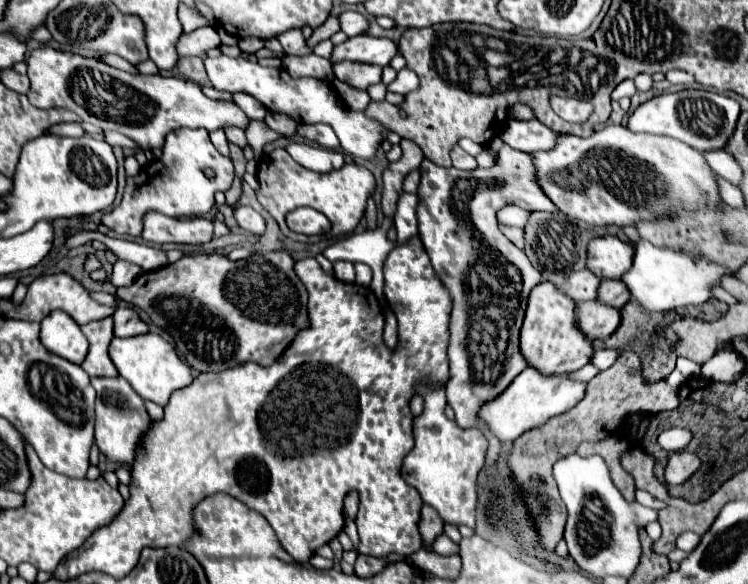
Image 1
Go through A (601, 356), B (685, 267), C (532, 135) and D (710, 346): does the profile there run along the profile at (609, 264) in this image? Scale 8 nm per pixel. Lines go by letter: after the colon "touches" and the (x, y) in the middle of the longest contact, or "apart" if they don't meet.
A: apart
B: touches (632, 261)
C: apart
D: apart

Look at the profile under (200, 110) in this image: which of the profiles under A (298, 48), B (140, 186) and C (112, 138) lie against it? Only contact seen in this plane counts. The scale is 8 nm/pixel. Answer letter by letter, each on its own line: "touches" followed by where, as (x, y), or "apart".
A: apart
B: touches (183, 128)
C: touches (123, 135)

